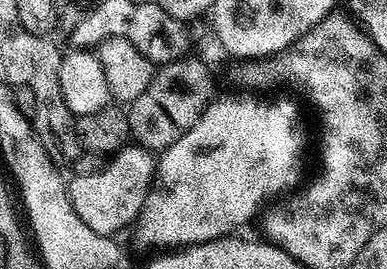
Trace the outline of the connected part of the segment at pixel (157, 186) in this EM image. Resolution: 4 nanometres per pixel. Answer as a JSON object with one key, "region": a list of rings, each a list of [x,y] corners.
{"region":[[[255,98],[213,100],[197,124],[193,124],[193,128],[189,128],[189,132],[185,132],[177,144],[158,155],[155,180],[139,217],[133,223],[135,242],[143,250],[167,252],[172,248],[196,246],[234,235],[238,226],[245,225],[255,213],[255,217],[260,213],[264,203],[290,191],[298,178],[299,130],[295,127],[293,103],[258,102]]]}

